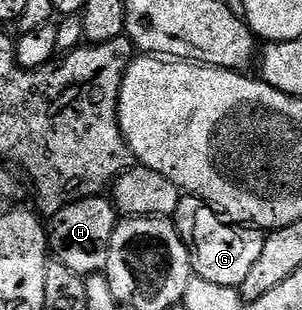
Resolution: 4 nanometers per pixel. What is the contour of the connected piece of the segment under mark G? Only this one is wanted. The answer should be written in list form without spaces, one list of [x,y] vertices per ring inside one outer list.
[[[181,195],[176,207],[174,223],[186,250],[192,256],[193,273],[206,282],[218,282],[218,286],[239,289],[240,284],[246,282],[246,274],[250,274],[254,262],[258,262],[259,256],[262,255],[265,233],[261,229],[255,226],[237,226],[235,223],[229,222],[217,209],[198,196]]]

